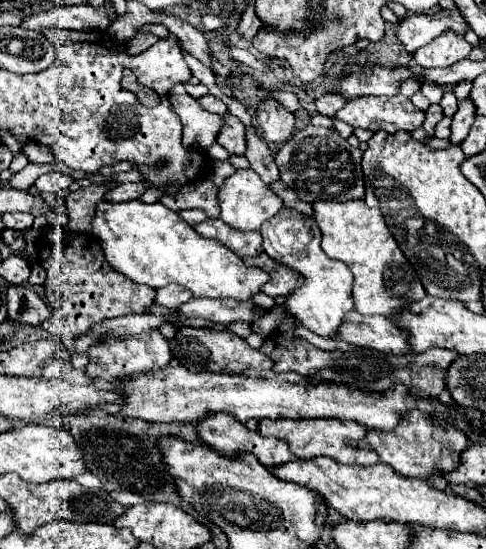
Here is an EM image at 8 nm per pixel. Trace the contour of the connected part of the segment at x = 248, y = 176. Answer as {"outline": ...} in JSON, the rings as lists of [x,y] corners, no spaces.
{"outline":[[[238,169],[218,187],[218,205],[220,219],[230,227],[240,231],[258,231],[264,221],[280,211],[282,199],[266,183],[262,183],[262,179],[252,169]]]}

